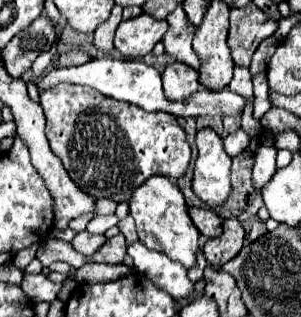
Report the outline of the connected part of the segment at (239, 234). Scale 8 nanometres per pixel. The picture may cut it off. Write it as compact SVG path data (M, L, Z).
M228 218L222 222L222 234L216 238L208 238L204 244L204 256L212 268L222 268L228 260L232 260L244 242L244 228L236 218Z

